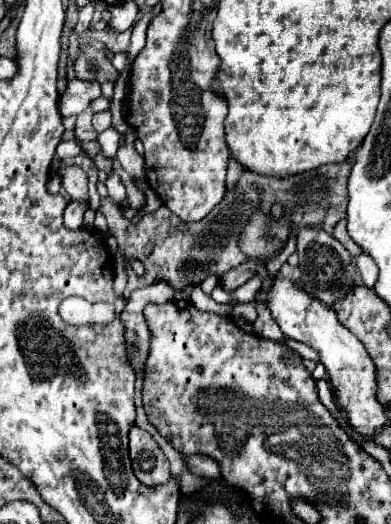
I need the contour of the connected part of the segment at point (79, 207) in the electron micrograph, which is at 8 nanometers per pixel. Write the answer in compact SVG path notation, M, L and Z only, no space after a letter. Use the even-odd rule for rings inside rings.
M70 201L66 211L64 211L64 223L66 223L66 229L80 229L82 227L82 215L84 215L86 207L82 203L76 203L76 201Z

